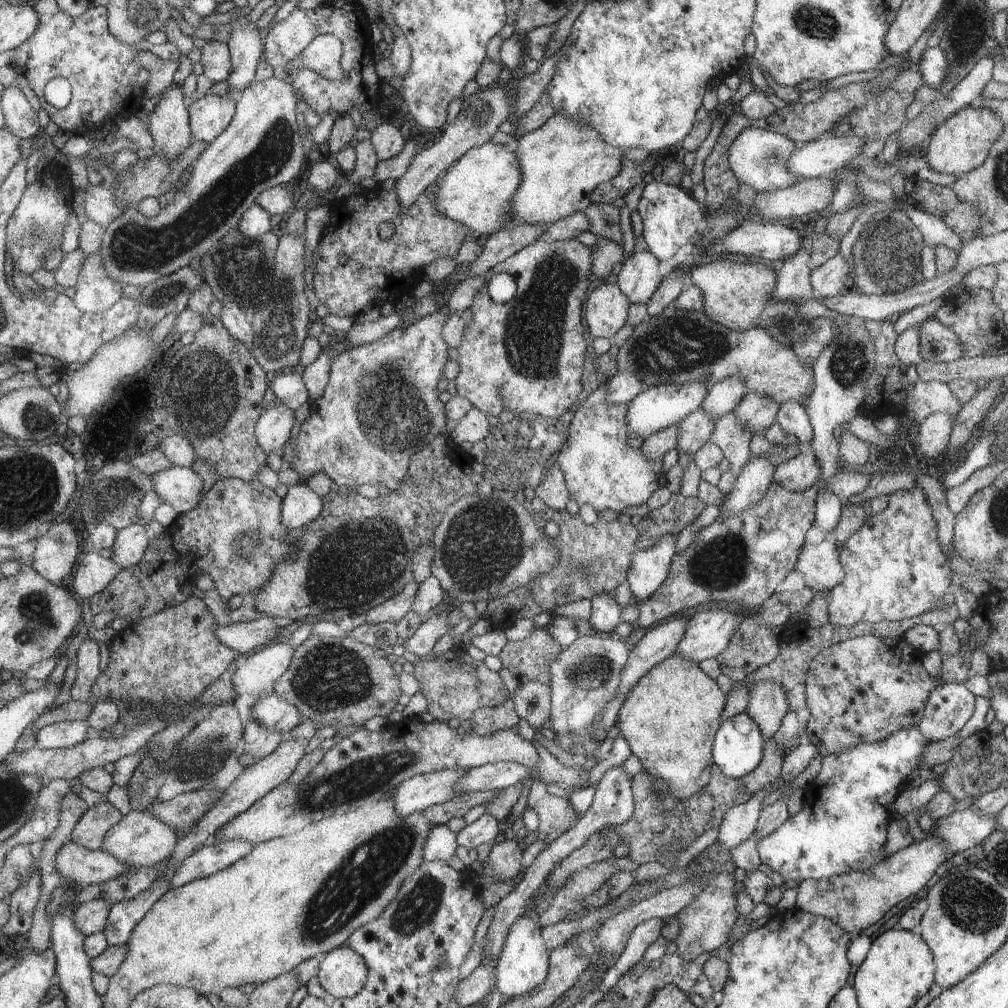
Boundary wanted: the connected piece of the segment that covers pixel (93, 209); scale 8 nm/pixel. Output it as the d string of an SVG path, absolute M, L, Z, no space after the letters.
M89 184L85 193L85 210L87 218L106 228L125 210L116 202L117 196L113 189Z

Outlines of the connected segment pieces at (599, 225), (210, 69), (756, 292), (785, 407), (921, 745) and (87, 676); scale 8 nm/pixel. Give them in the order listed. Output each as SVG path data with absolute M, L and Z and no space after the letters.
M590 203L585 210L590 219L590 232L598 237L614 241L622 245L622 232L620 229L619 210L612 204Z
M207 41L201 48L203 74L213 83L228 80L233 72L232 53L229 45L219 41Z
M714 260L702 266L690 267L689 271L672 271L662 279L654 294L647 302L648 317L658 316L669 304L673 304L674 299L680 296L680 293L690 284L694 283L702 289L704 295L704 304L702 312L726 328L738 330L748 330L754 327L765 329L774 340L781 341L783 345L791 349L798 344L803 337L809 332L810 318L804 318L798 310L797 304L791 300L781 301L778 299L771 300L773 290L776 284L776 272L764 264L734 264L727 260Z
M784 401L777 412L776 422L789 434L808 443L813 439L809 414L798 401Z
M916 726L896 731L881 743L862 743L853 746L840 754L829 754L828 756L823 757L820 772L818 772L816 778L803 790L803 805L801 811L794 814L794 816L789 816L772 834L769 834L767 837L758 841L757 849L762 864L781 873L786 881L797 880L799 883L804 879L825 879L830 878L831 876L841 875L843 872L863 871L878 864L884 857L886 857L884 856L884 842L886 842L886 826L888 826L888 820L890 820L888 806L892 804L892 801L899 793L898 788L906 782L908 774L910 774L912 770L918 768L922 751L925 750L928 744L930 744L930 742L926 740L921 729Z
M87 639L82 642L77 651L77 677L71 689L71 698L75 701L92 701L92 685L100 675L98 664L100 664L100 653L98 644L94 639Z

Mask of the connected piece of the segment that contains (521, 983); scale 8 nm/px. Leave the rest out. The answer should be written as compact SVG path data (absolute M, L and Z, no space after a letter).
M522 915L510 926L504 948L495 966L496 990L513 999L533 991L545 982L549 974L549 950L542 936L542 927L536 926L532 919Z

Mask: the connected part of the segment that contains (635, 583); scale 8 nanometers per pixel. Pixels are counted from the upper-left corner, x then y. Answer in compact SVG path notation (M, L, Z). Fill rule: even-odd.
M664 535L655 547L636 551L633 555L627 581L635 602L641 603L650 598L663 585L676 554L675 544L676 537Z

